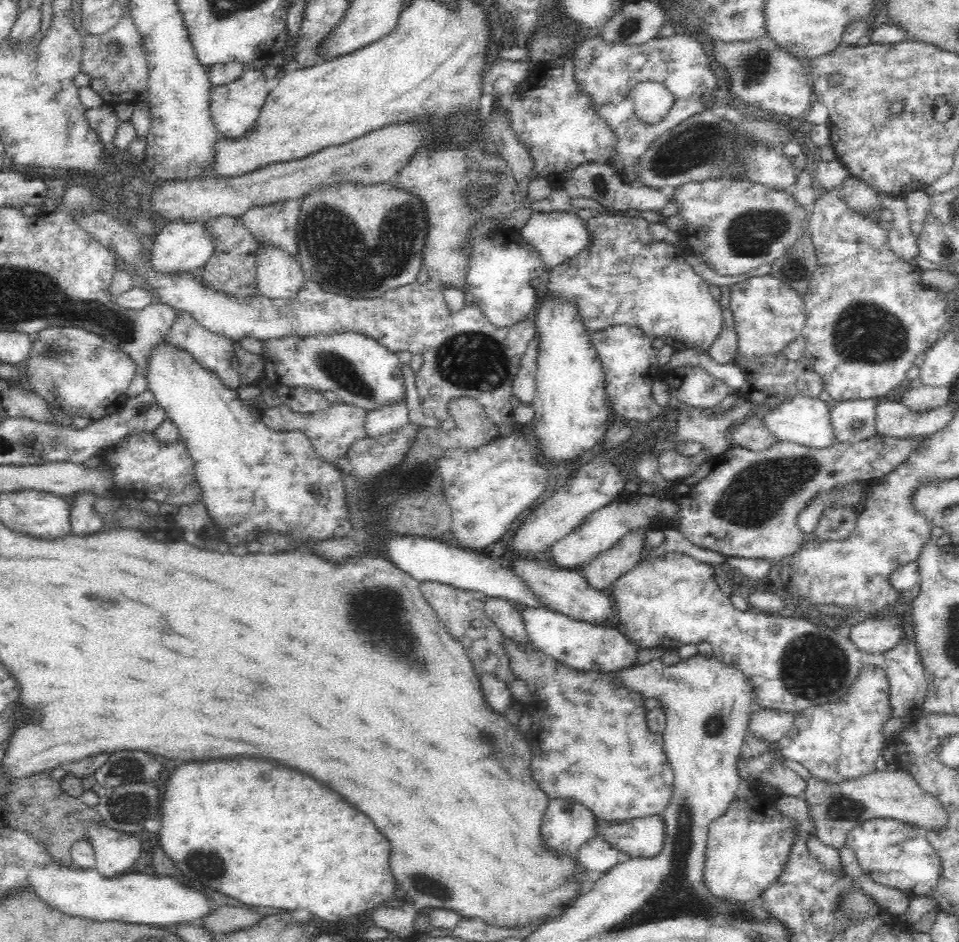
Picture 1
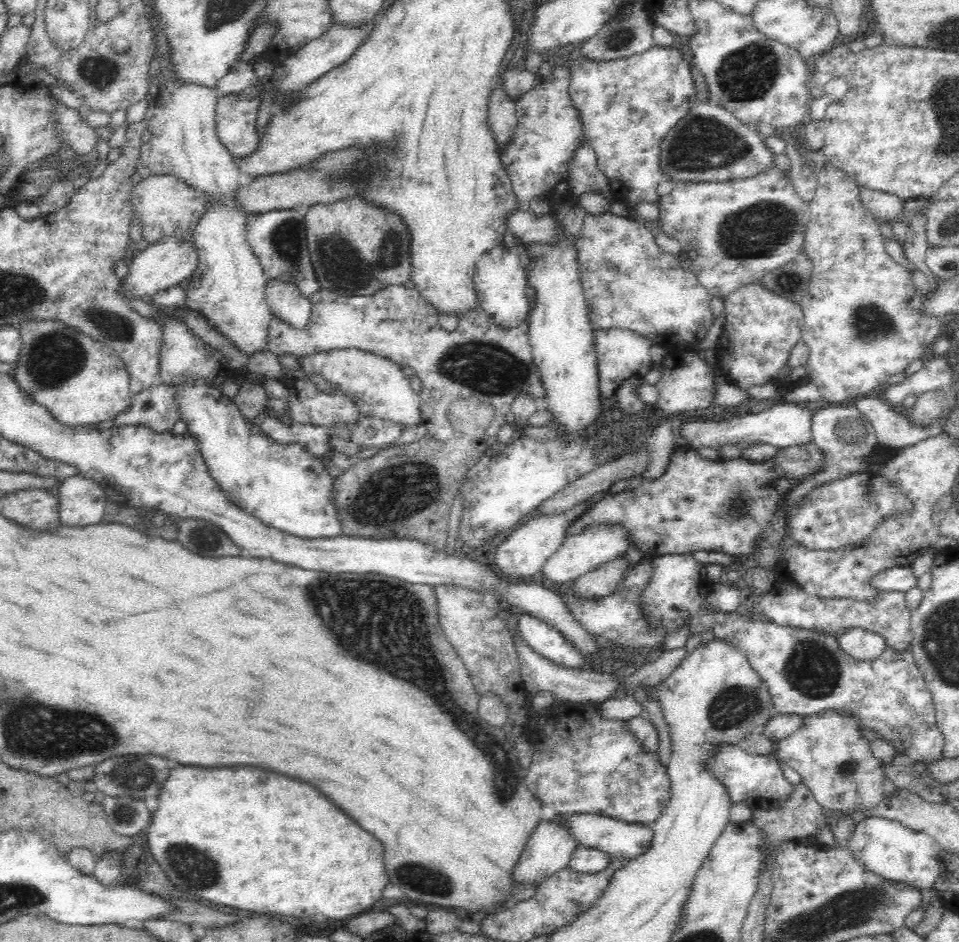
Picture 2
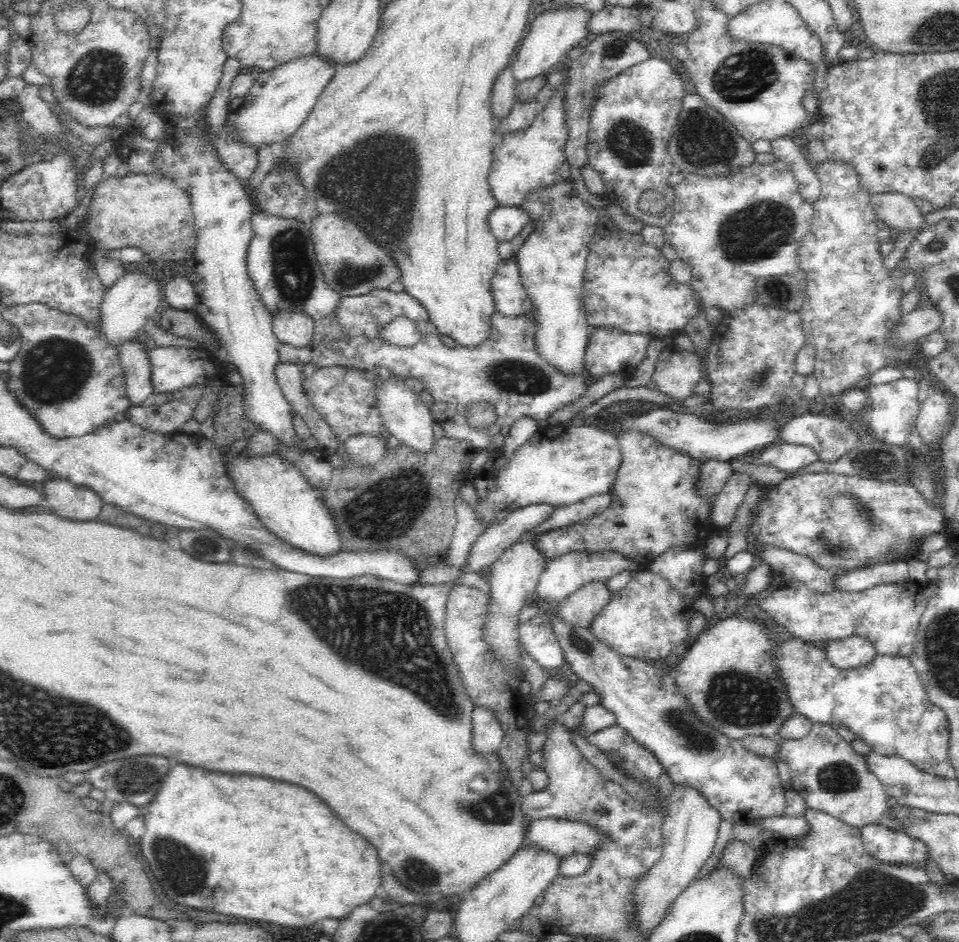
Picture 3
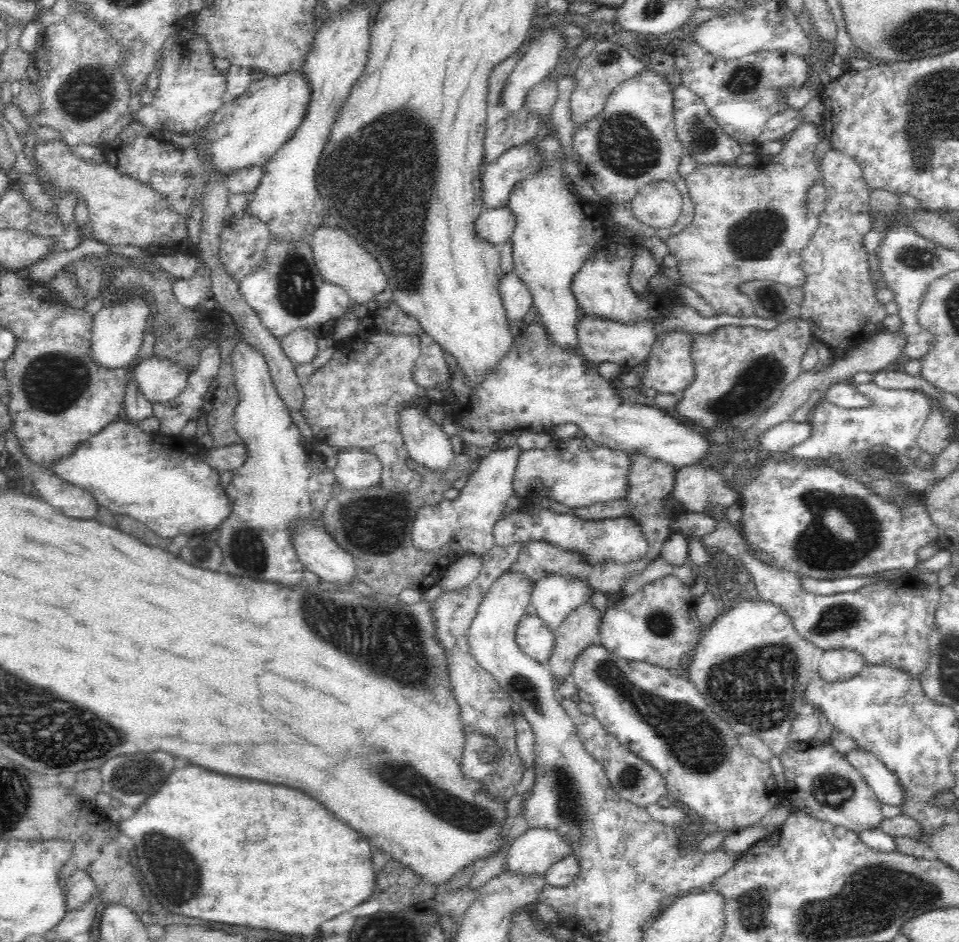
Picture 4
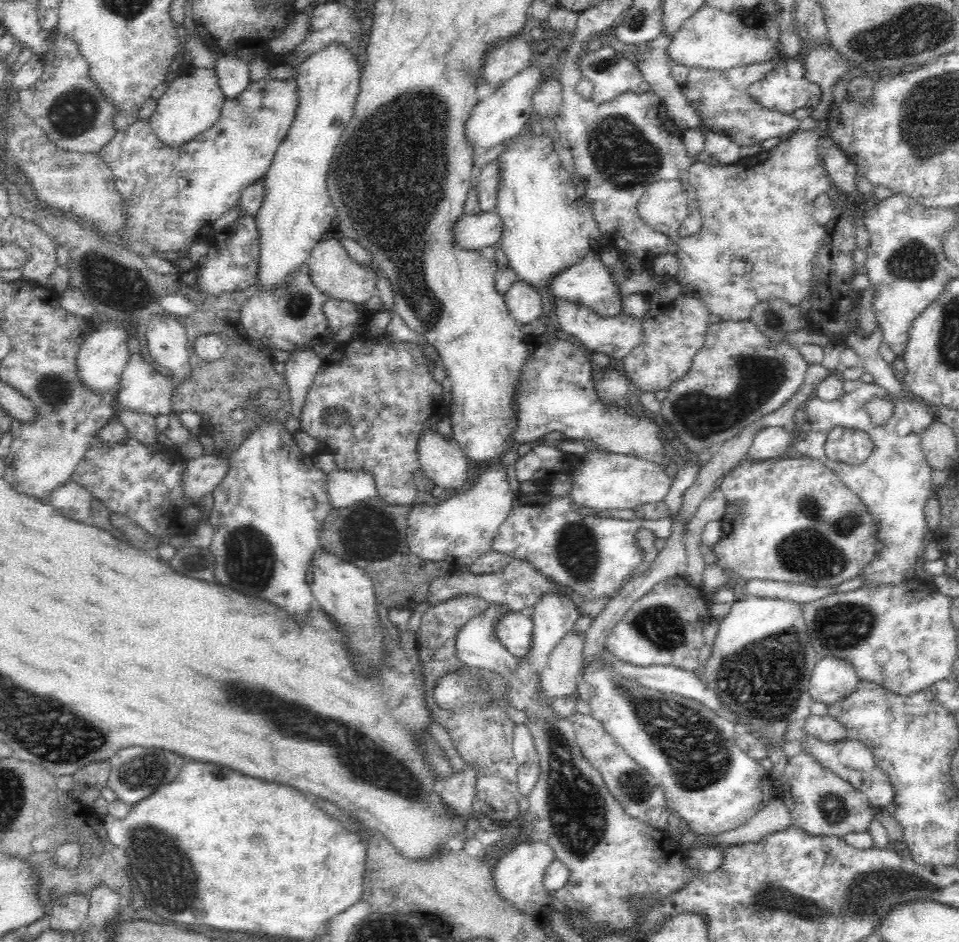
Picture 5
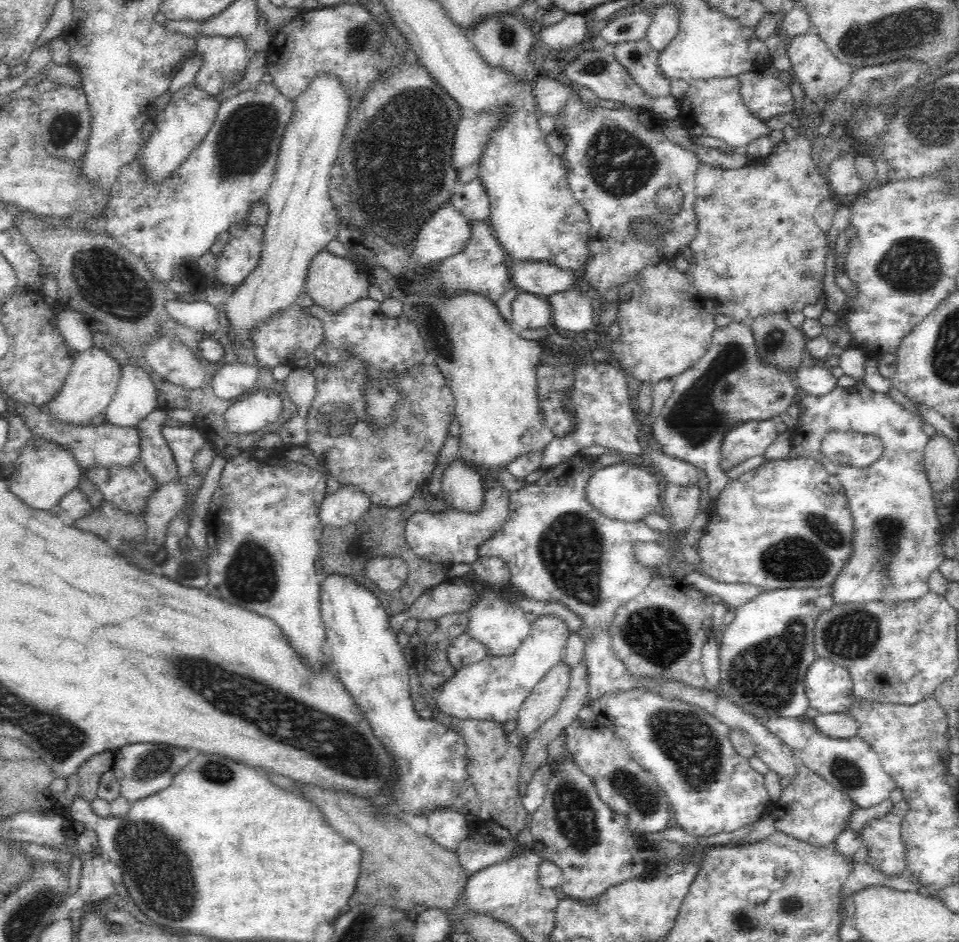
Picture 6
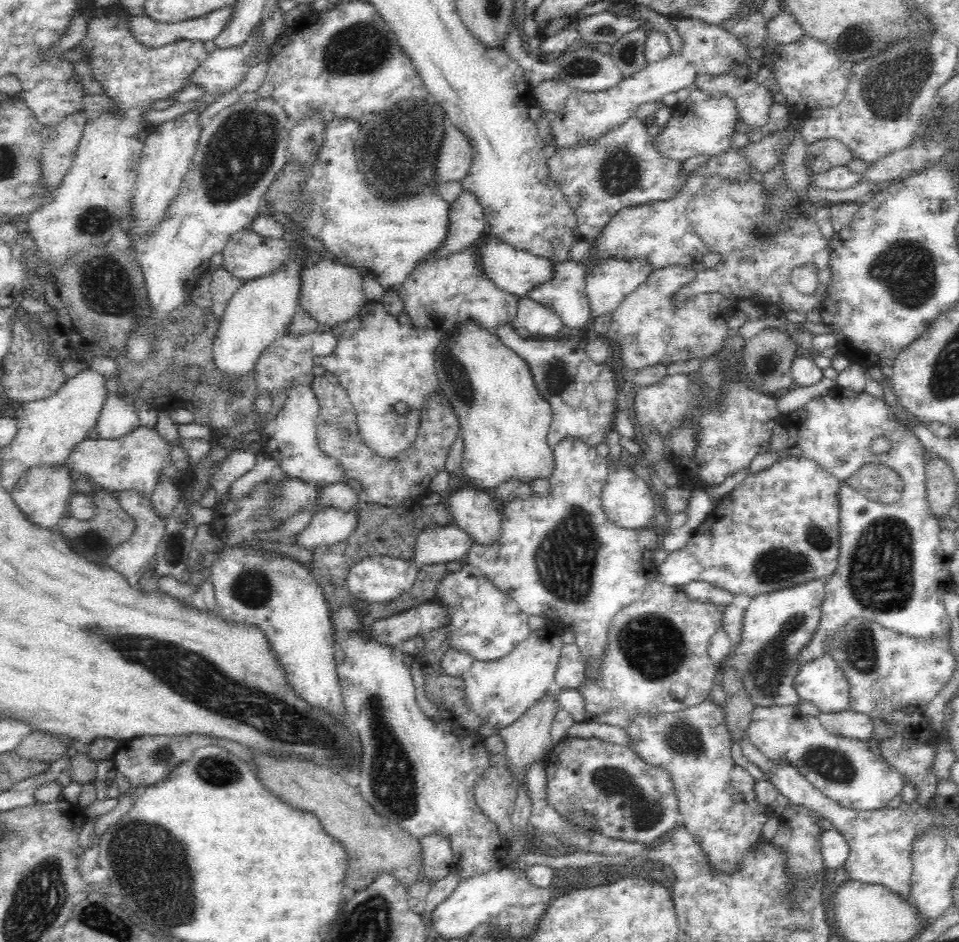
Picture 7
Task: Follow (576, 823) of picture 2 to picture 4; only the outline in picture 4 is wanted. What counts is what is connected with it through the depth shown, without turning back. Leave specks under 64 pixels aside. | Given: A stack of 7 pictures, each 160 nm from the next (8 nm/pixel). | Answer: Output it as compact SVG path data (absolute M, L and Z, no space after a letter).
M528 827L505 850L506 866L518 873L544 874L553 864L572 855L574 842L558 829Z

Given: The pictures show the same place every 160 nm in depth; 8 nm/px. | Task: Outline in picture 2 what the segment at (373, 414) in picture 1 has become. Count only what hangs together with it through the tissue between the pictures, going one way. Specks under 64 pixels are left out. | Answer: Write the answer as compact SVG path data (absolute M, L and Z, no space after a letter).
M365 415L354 424L351 440L364 449L381 449L397 440L402 430L400 421Z

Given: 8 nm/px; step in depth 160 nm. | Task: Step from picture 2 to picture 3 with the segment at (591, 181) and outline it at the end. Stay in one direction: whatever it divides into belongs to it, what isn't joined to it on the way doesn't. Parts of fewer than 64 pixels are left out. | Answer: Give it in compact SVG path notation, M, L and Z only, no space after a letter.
M610 31L589 37L586 40L586 48L582 55L576 56L568 70L568 78L565 81L565 92L567 93L566 117L570 134L565 147L565 157L567 166L572 166L576 170L584 168L590 164L589 153L587 152L589 138L590 106L594 102L596 88L602 81L618 76L622 69L636 64L638 61L646 60L650 52L644 44L644 39L632 38L630 33L624 31Z

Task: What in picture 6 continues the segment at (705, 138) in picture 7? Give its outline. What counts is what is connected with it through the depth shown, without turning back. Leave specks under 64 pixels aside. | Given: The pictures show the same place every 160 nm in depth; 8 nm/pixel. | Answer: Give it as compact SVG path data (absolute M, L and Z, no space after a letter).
M740 76L726 78L702 78L690 80L688 90L680 96L679 102L692 140L699 136L711 136L724 141L736 150L747 150L749 144L770 136L772 128L760 118L752 115L741 98L742 81Z

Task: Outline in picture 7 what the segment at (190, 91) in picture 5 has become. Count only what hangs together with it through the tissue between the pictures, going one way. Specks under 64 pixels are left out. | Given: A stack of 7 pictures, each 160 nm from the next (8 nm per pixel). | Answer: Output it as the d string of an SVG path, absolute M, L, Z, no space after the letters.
M192 110L147 131L131 198L132 209L135 210L135 216L139 220L133 227L135 231L143 233L152 230L152 226L156 226L162 220L169 200L177 194L200 141L203 129L200 116L202 116L200 112Z

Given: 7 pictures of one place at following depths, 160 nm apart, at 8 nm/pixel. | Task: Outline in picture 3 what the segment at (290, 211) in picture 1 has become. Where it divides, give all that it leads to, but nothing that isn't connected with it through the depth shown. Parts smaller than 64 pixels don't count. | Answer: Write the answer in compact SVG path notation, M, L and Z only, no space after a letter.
M261 210L251 217L251 226L253 235L247 248L246 263L270 312L274 314L278 307L298 309L306 311L314 320L329 313L340 296L324 280L311 239L311 224Z

